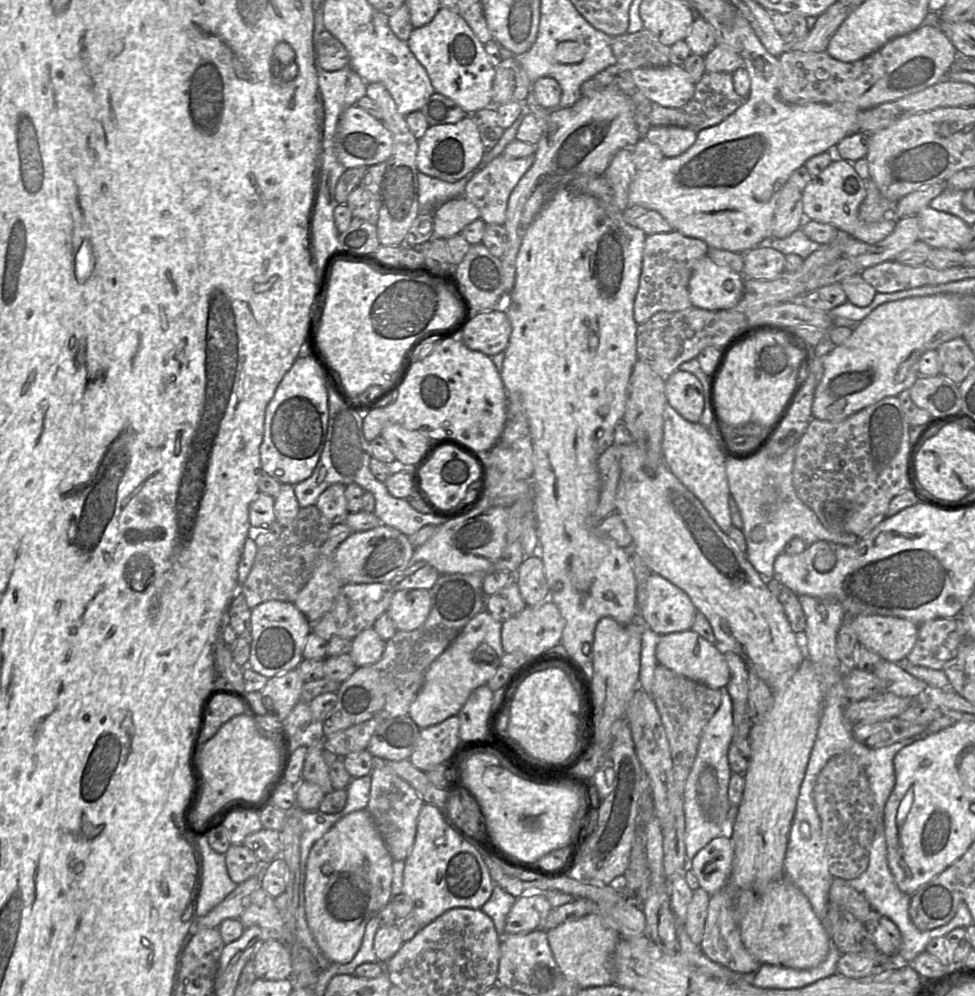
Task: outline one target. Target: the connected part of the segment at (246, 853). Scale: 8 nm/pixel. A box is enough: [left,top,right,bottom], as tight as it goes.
[224,845,262,884]

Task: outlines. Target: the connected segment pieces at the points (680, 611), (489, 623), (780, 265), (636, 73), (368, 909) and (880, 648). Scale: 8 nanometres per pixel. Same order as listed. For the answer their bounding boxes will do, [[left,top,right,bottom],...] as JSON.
[[639,573,697,635],[409,609,504,729],[742,243,785,280],[631,66,696,108],[305,809,393,964],[848,615,919,660]]

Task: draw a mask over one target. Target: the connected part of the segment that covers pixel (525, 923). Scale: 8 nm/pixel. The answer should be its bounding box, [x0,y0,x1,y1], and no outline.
[505,892,552,935]

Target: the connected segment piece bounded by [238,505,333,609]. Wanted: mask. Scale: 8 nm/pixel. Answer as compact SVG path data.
M316 505L300 507L297 516L288 526L283 527L283 531L275 541L258 548L248 578L243 584L239 584L238 590L238 592L243 593L250 609L269 600L288 601L292 603L295 601L317 565L321 547L327 539L332 525Z

